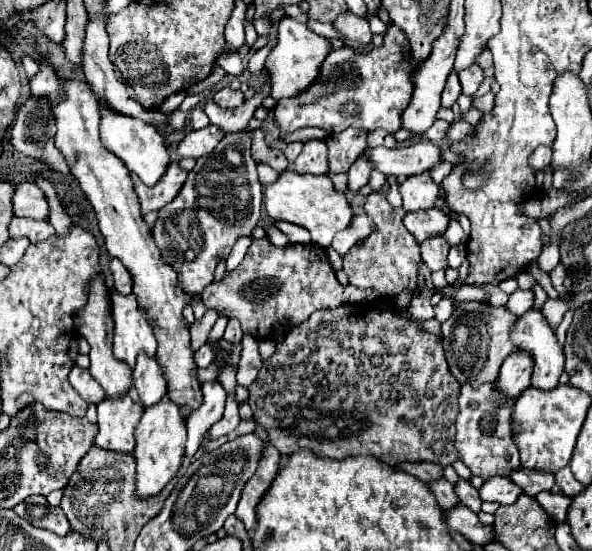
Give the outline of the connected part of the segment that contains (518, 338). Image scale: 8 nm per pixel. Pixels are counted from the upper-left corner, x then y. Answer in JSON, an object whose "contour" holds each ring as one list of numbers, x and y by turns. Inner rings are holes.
{"contour":[[531,308,527,314,519,316,511,340,517,348,529,350,535,360,531,386,541,390,557,388,563,372,563,350,543,314]]}

